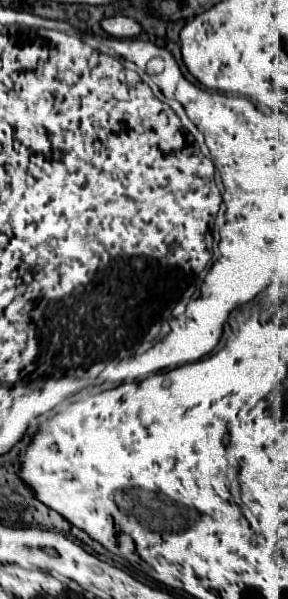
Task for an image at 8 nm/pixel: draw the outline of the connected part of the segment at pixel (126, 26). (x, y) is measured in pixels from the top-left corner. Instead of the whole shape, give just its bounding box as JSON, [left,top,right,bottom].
[102,16,142,38]

